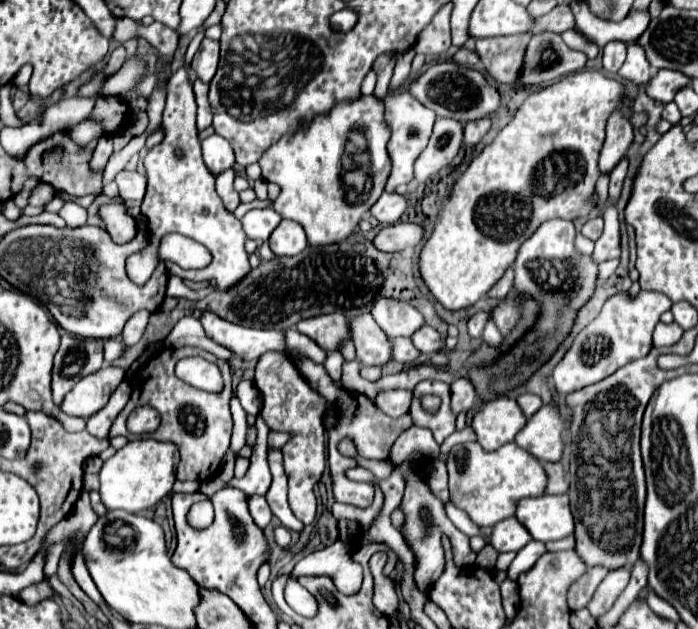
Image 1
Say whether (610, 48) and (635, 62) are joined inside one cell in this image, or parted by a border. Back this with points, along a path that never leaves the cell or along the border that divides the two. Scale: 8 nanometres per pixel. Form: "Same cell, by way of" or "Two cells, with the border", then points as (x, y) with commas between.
Two cells, with the border (617, 77), (619, 70), (621, 69), (621, 66), (624, 64), (626, 58), (626, 43)

